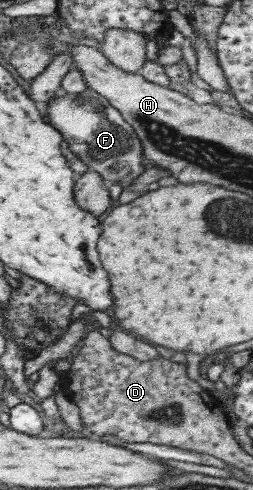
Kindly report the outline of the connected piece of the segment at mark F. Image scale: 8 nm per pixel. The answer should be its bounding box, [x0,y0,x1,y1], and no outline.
[45,87,145,185]

